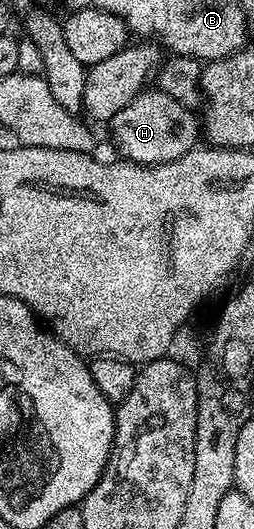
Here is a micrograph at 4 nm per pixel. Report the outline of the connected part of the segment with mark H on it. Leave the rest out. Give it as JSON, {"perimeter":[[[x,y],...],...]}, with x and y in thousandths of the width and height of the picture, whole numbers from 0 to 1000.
{"perimeter":[[[579,166],[437,223],[429,244],[453,259],[457,280],[496,304],[543,306],[555,314],[630,314],[693,306],[772,282],[780,268],[768,267],[791,261],[791,231],[752,216],[764,216],[756,202],[697,197],[681,181],[650,181],[634,168]]]}

